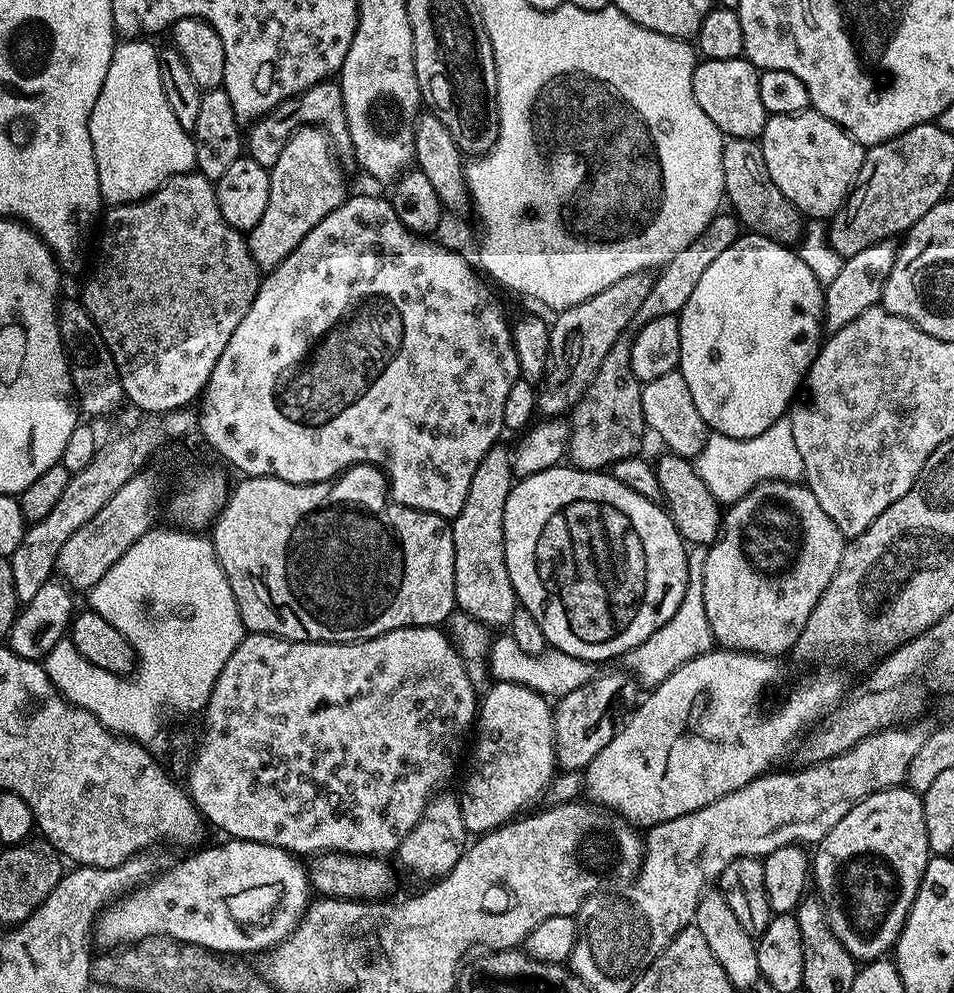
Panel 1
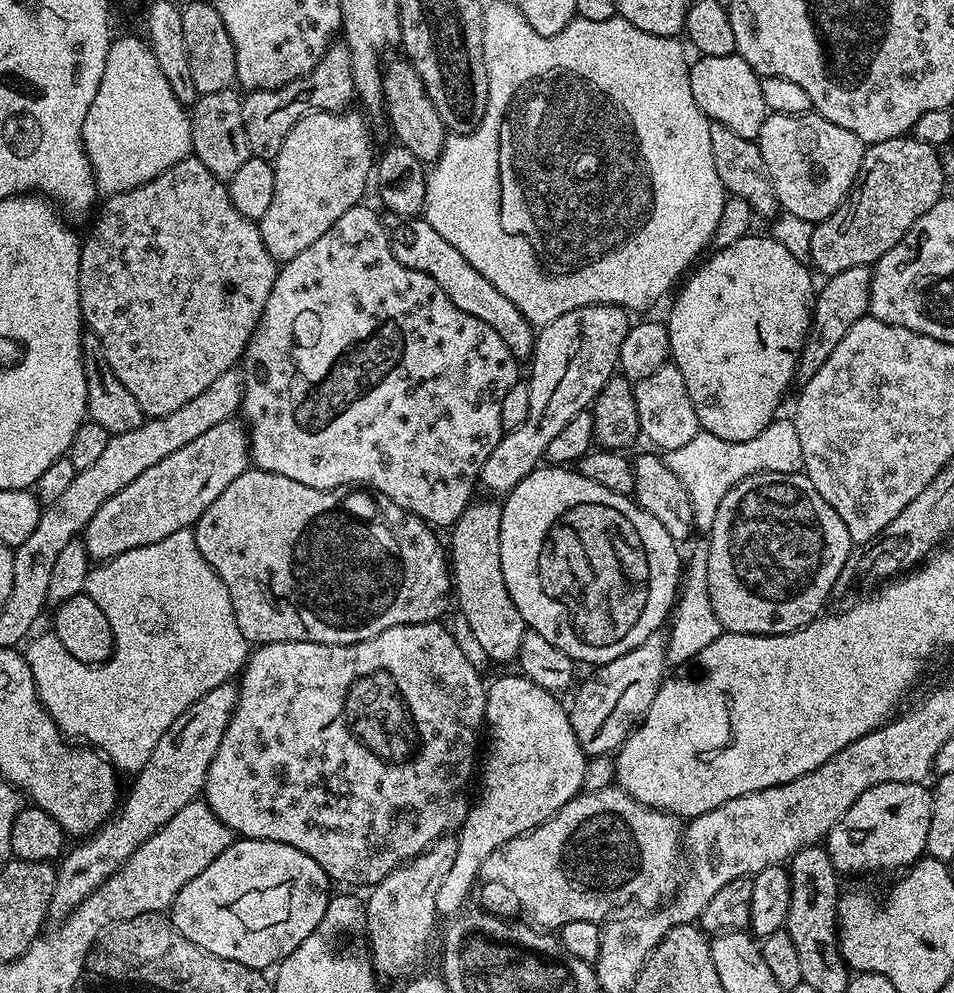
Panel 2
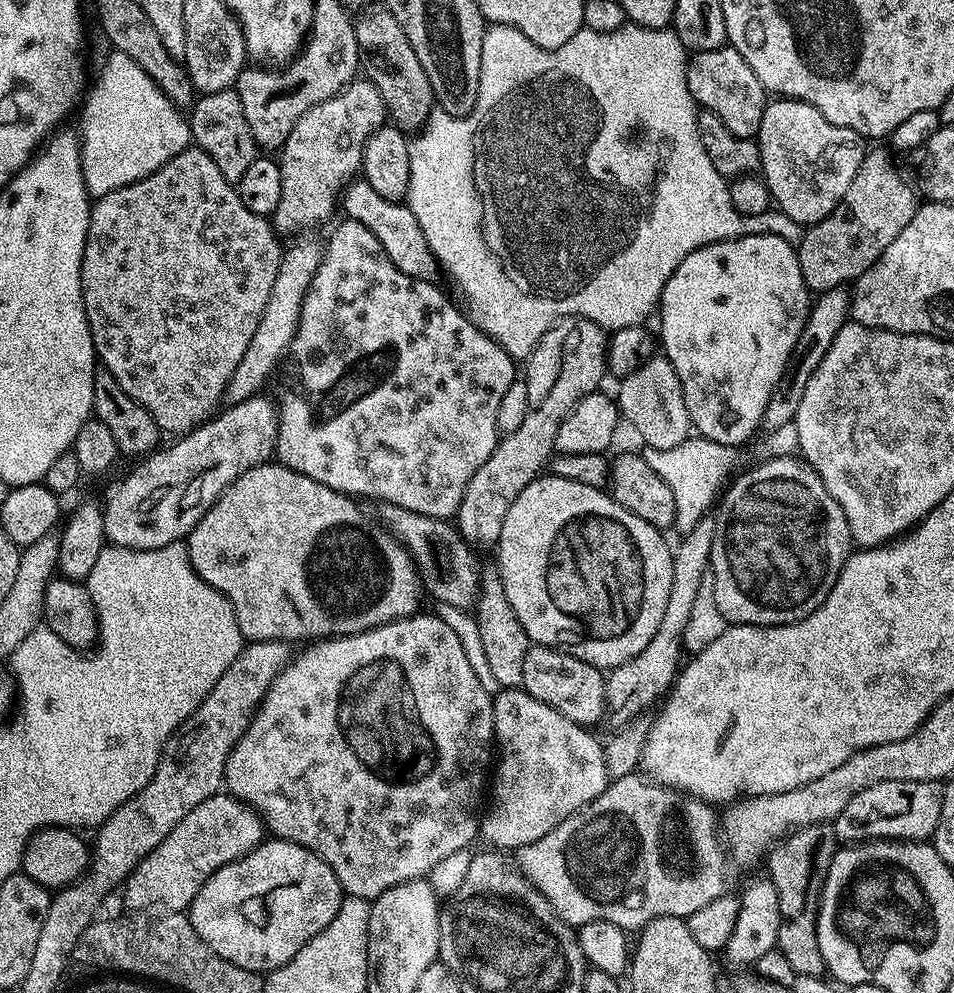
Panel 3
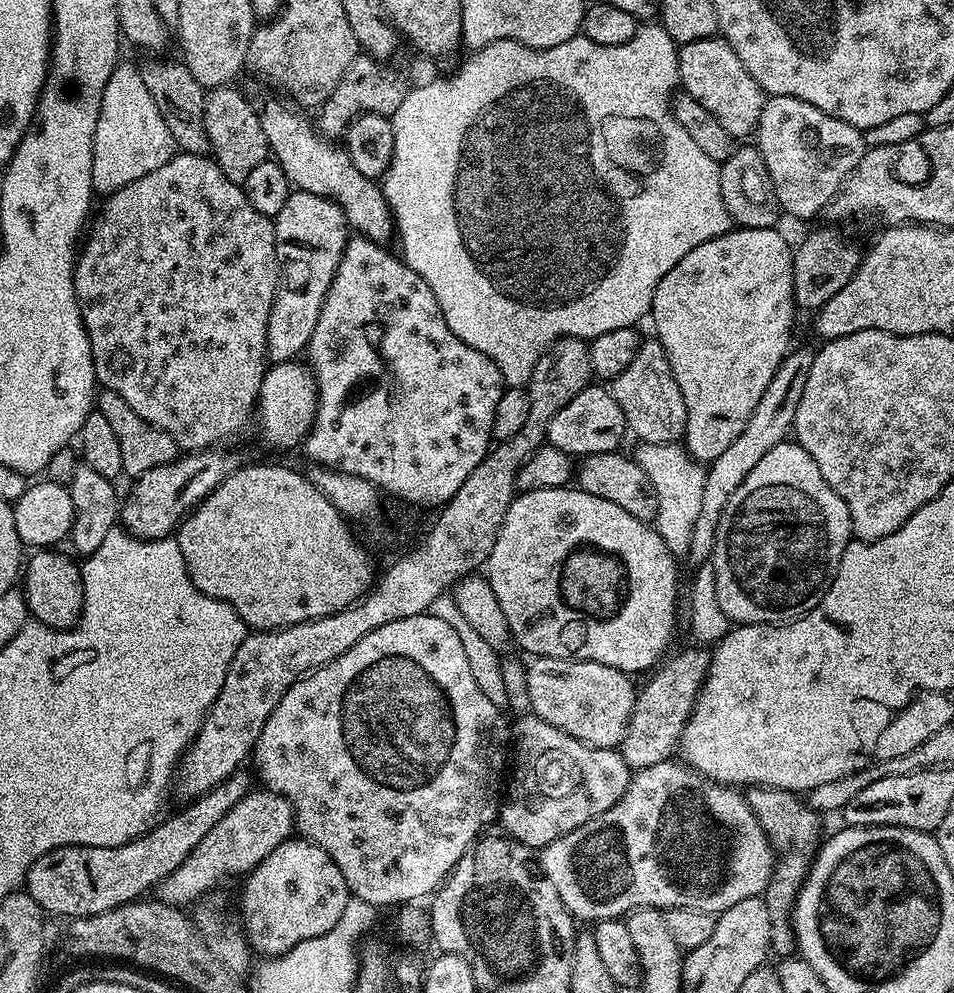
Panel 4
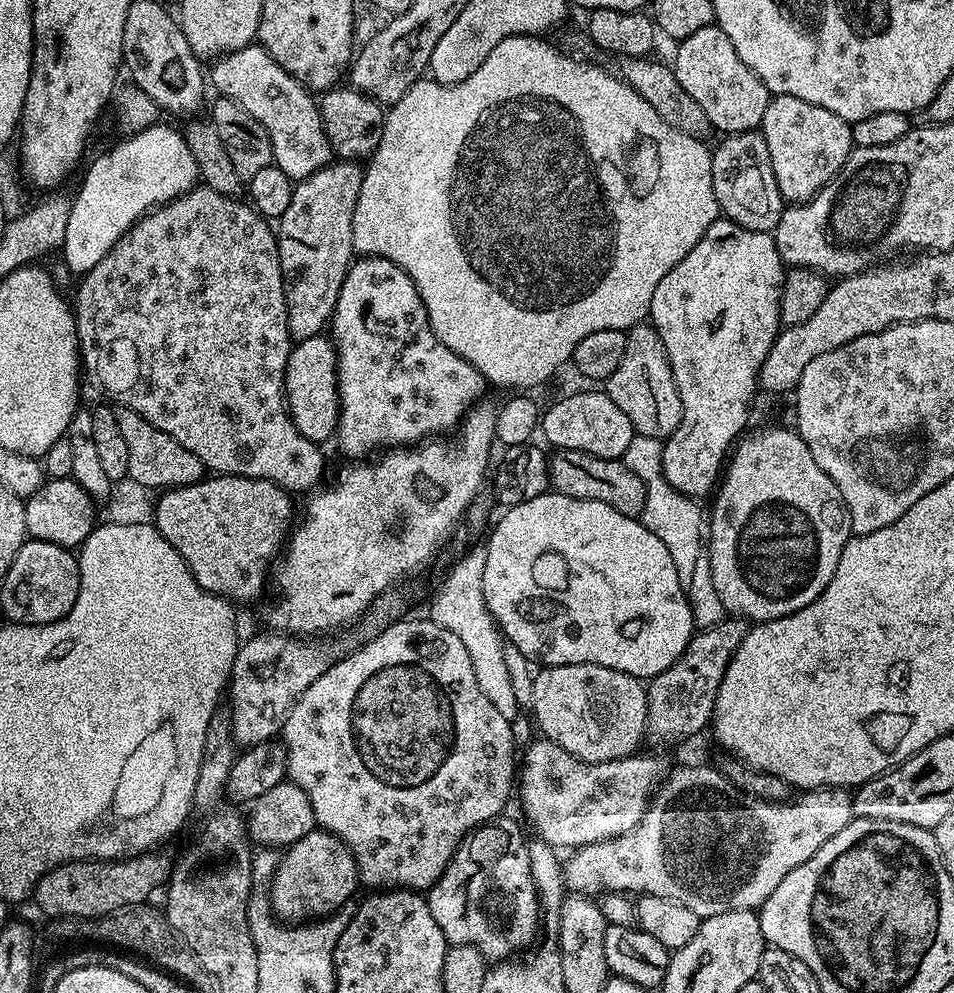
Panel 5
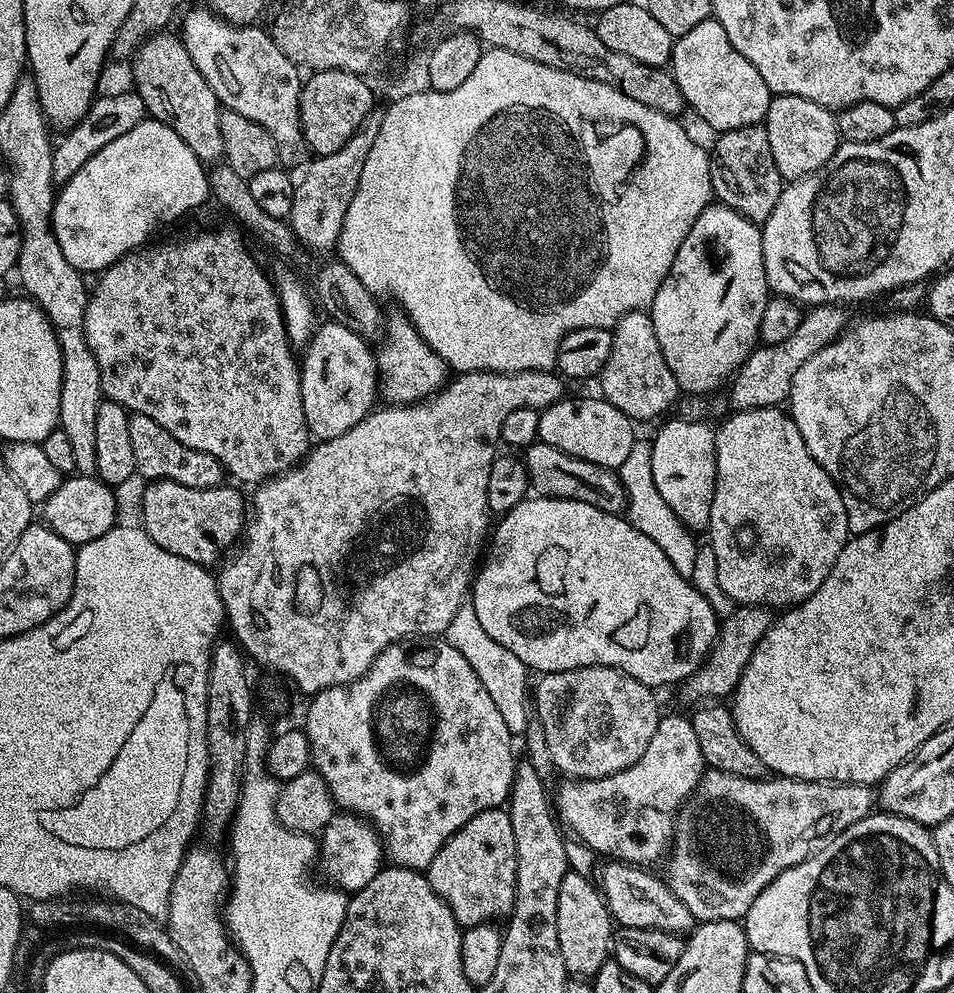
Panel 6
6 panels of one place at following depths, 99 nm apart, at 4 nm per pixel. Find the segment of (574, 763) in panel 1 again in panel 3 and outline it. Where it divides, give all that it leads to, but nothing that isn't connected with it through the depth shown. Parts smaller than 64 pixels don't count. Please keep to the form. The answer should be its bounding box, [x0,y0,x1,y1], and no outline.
[604,514,716,726]

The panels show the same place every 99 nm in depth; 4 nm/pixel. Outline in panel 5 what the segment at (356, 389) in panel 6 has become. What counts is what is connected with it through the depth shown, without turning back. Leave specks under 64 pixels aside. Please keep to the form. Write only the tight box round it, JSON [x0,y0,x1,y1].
[284,335,340,445]

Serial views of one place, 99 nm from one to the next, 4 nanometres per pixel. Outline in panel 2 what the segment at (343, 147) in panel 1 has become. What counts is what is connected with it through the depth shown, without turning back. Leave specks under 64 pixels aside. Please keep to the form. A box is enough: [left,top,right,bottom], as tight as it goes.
[242,42,356,161]

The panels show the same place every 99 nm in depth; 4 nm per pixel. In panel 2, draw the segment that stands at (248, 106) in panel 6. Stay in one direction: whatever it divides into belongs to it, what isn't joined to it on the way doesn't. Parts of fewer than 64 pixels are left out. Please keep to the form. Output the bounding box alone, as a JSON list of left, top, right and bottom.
[390,219,537,362]

